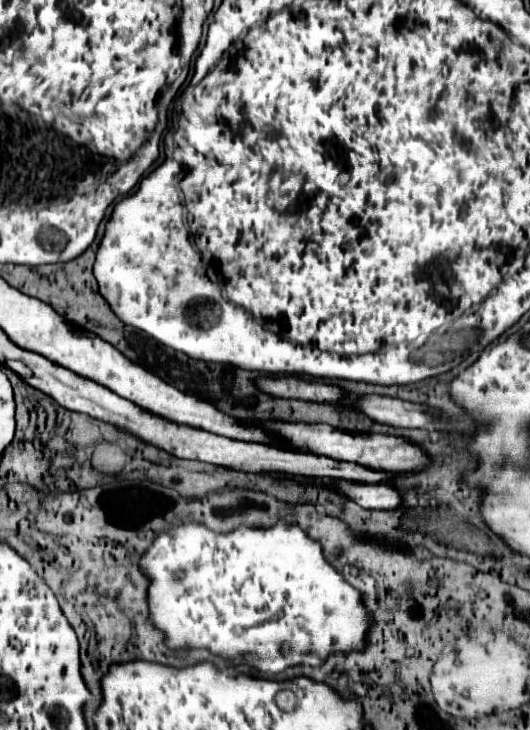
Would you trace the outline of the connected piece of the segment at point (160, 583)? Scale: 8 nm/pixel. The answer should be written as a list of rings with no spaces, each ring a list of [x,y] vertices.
[[[280,520],[280,522],[276,522],[270,528],[264,528],[264,526],[238,526],[238,528],[230,530],[230,532],[224,532],[224,534],[210,530],[202,522],[170,524],[168,528],[158,532],[158,536],[152,542],[152,546],[140,556],[140,564],[138,566],[140,566],[142,574],[148,578],[148,582],[150,582],[148,584],[148,600],[146,600],[148,602],[148,620],[150,620],[150,624],[156,630],[160,630],[164,634],[164,644],[178,658],[186,658],[188,650],[206,648],[212,654],[216,654],[218,658],[224,658],[230,668],[236,668],[238,664],[246,664],[250,668],[256,668],[262,674],[268,674],[268,672],[270,674],[280,674],[286,668],[292,668],[292,666],[298,666],[298,664],[310,664],[314,668],[320,668],[332,654],[364,652],[366,646],[368,646],[368,632],[372,628],[374,618],[366,614],[370,610],[364,606],[364,594],[344,580],[344,576],[326,560],[322,544],[318,540],[310,538],[298,524],[290,524],[286,520]]]

